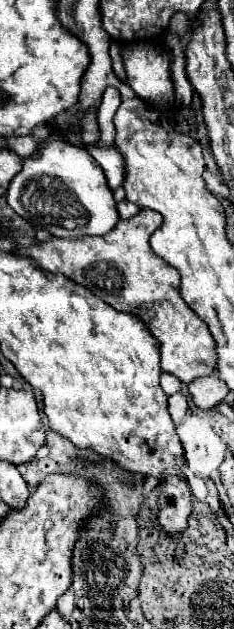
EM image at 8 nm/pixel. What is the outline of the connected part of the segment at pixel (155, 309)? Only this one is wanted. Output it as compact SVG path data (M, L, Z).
M141 209L139 215L131 219L119 219L119 223L103 237L53 237L51 241L21 249L21 255L35 259L43 271L65 275L71 281L91 289L91 293L113 309L129 311L131 315L139 317L161 345L161 369L175 375L183 383L191 383L193 379L211 375L215 371L215 341L207 325L181 299L179 273L161 261L149 247L151 233L145 231L155 231L161 221L161 213Z

